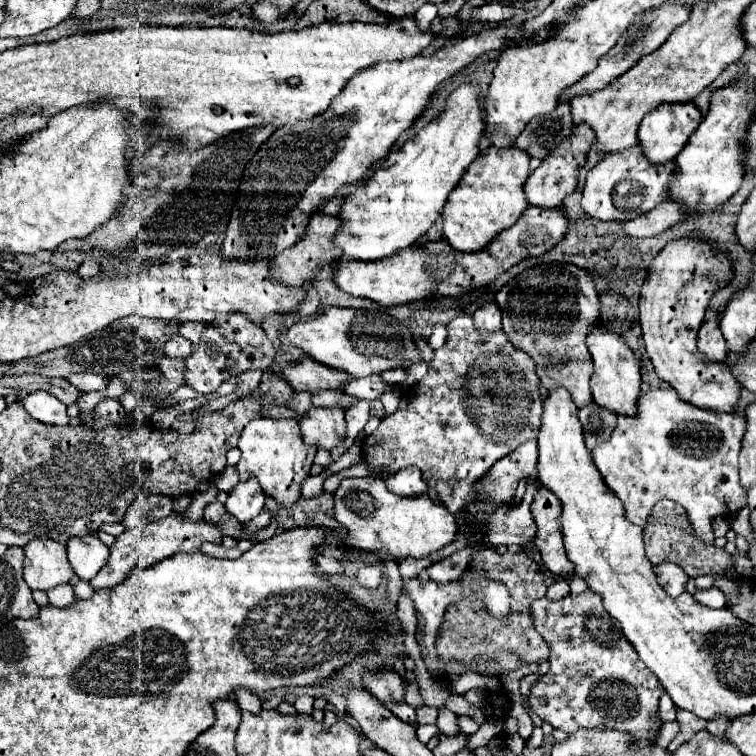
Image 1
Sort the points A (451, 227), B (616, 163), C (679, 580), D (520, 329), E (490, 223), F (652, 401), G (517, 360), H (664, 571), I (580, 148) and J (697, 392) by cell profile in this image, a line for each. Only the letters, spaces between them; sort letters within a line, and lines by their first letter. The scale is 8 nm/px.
A E
B
C H
D
F
G
I
J

